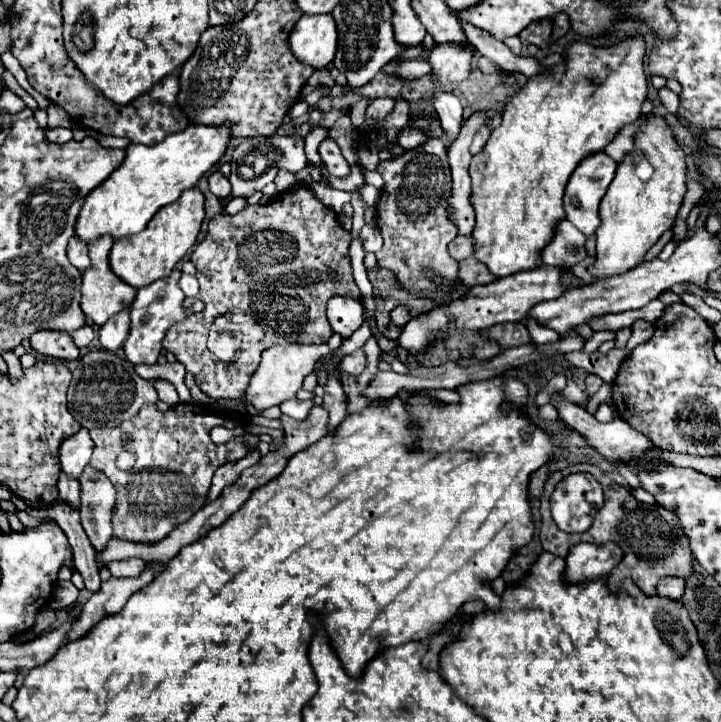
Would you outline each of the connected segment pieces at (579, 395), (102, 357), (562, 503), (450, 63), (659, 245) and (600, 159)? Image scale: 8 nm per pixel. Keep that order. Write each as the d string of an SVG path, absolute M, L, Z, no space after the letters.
M570 366L564 367L566 371L566 376L568 378L568 385L566 388L561 391L562 396L573 403L579 404L585 400L588 400L588 397L585 393L580 391L580 388L572 380L572 372Z
M87 351L79 361L77 367L73 369L73 381L67 391L67 401L71 415L85 427L85 429L95 429L95 427L119 427L123 421L131 419L133 415L139 413L139 409L145 403L157 403L157 391L155 391L155 381L141 379L133 365L109 351Z
M575 473L563 479L551 495L551 513L565 533L583 533L605 503L599 482L589 473Z
M467 43L467 49L463 45L435 45L431 49L429 61L433 65L433 75L439 77L441 81L451 81L451 79L467 79L473 65L473 55L475 47Z
M671 231L663 233L663 237L661 237L661 239L659 239L659 241L657 241L657 243L655 243L651 249L649 249L649 253L647 253L647 257L645 257L645 259L647 259L647 261L649 261L649 259L655 259L655 257L657 257L657 255L663 251L663 247L665 247L665 245L671 241L671 237L673 237L673 233L671 233Z
M597 151L589 157L585 157L577 169L573 171L573 175L569 177L569 183L565 187L565 213L567 213L567 219L581 231L585 233L587 237L591 237L597 227L599 227L599 203L609 187L609 183L613 181L613 175L615 175L615 161L611 161L611 157L607 157L603 151Z

